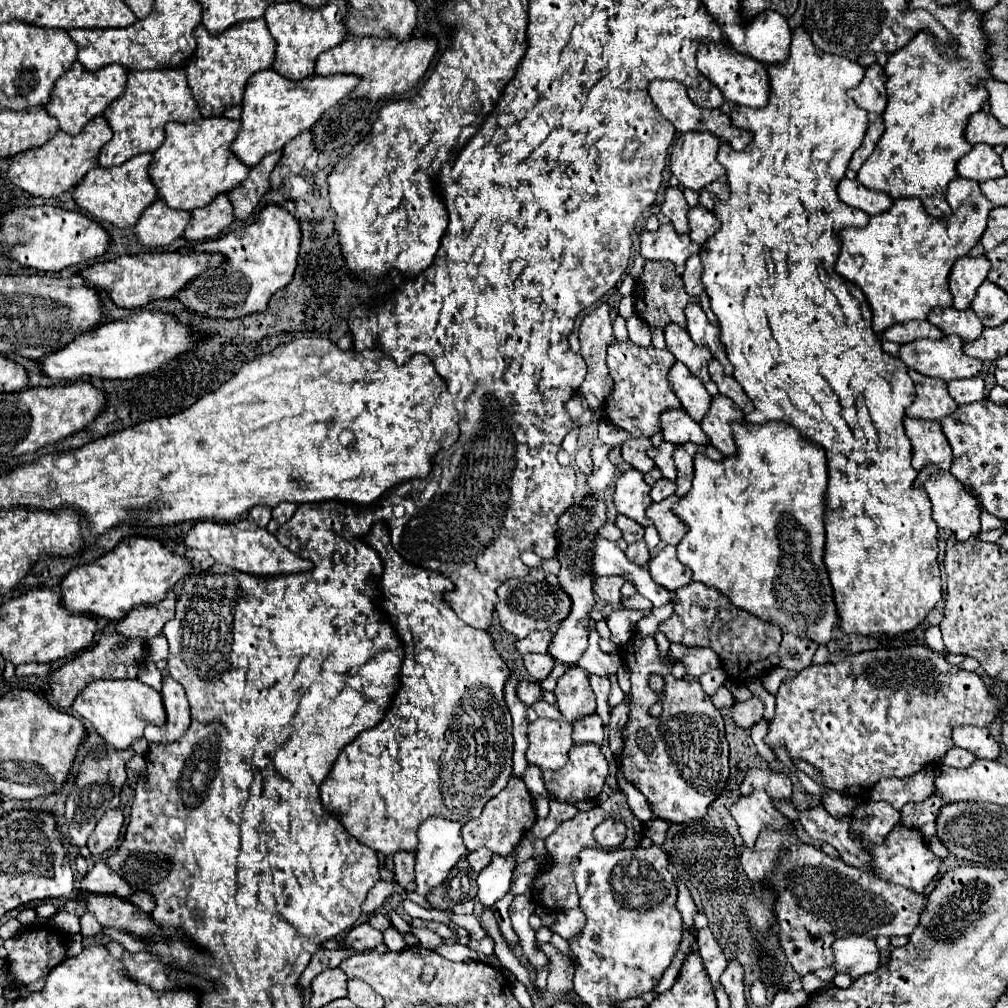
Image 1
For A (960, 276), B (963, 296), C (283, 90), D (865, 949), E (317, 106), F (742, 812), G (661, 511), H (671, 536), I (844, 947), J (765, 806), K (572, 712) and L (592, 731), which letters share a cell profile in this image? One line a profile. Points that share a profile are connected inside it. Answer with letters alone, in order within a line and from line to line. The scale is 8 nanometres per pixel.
A B
C E
D I
F J
G H
K
L

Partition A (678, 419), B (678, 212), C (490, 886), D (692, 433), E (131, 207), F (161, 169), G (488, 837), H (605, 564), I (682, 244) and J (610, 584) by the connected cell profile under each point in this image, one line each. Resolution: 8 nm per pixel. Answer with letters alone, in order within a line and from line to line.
A D
B
C
E
F
G
H
I
J

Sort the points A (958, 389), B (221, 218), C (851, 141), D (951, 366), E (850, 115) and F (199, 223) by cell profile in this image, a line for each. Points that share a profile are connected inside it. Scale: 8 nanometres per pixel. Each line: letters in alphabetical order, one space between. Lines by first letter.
A
B F
C E
D

